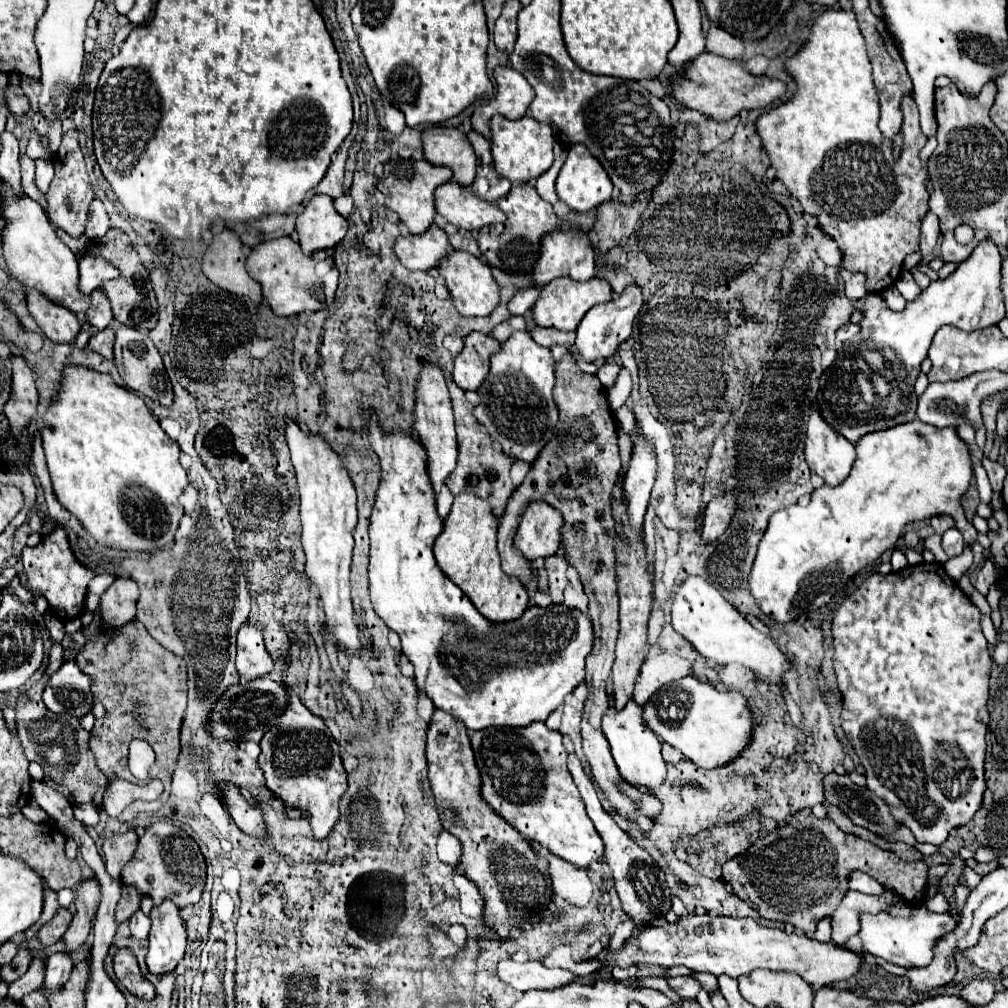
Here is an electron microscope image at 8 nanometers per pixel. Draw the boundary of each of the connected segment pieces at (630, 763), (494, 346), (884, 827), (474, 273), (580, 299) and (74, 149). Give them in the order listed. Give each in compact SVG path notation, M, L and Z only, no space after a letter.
M634 700L628 702L622 712L616 712L614 708L610 708L606 718L602 718L602 730L610 742L612 756L620 770L620 776L628 784L632 784L640 790L652 792L666 780L666 762L660 752L662 742L654 734L650 734L650 730L646 730L642 726L642 708Z
M482 332L464 338L464 350L454 358L452 378L462 390L478 390L490 374L490 358L500 350L500 342Z
M826 774L824 796L826 804L838 806L856 826L862 826L878 836L890 834L898 824L888 812L888 806L882 798L870 792L866 786L854 784L846 774Z
M454 252L440 262L440 274L446 278L454 306L462 316L488 316L500 304L500 286L484 260L466 252Z
M558 278L542 288L538 302L534 304L534 322L542 328L556 328L562 332L574 332L584 314L602 302L612 300L612 286L604 278L590 278L586 282L574 282L572 278Z
M70 130L64 134L60 152L54 158L56 158L54 160L56 174L54 174L54 180L48 188L48 192L46 192L48 204L50 204L50 222L56 228L62 228L64 232L68 232L70 236L80 236L80 234L84 234L84 228L88 222L88 206L94 198L94 190L92 190L88 174L86 174L86 164L84 164L80 146L78 146L76 130Z

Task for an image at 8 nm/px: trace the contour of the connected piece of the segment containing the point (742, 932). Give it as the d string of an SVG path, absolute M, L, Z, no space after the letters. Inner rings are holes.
M688 914L682 916L676 924L666 926L648 926L638 938L630 938L620 948L604 946L596 956L600 968L596 970L598 980L610 980L614 968L628 968L636 964L652 964L652 966L674 966L682 964L696 972L710 972L714 976L728 974L738 978L742 974L750 974L752 970L766 968L774 972L796 972L812 986L830 986L832 982L848 980L860 968L860 956L844 946L822 944L818 940L810 940L806 936L786 934L778 928L766 928L754 922L752 918L726 918L716 916L698 916Z

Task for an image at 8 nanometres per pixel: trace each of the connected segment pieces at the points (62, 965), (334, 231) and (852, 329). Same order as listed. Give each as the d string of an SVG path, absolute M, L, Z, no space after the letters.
M52 954L50 956L50 962L46 964L46 978L44 978L44 990L48 994L54 994L58 990L62 990L62 986L66 984L68 976L70 976L70 970L72 970L74 962L70 956L66 954Z
M320 194L314 196L296 218L296 232L302 252L312 254L338 246L348 232L348 220L336 212L330 196Z
M849 322L838 329L836 332L836 339L841 342L847 342L853 339L859 332L859 324Z

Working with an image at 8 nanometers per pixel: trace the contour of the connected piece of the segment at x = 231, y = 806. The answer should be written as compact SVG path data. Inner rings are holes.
M222 784L222 796L228 806L230 816L234 818L234 822L238 826L246 834L252 834L256 838L264 838L266 830L264 830L264 820L262 820L260 808L256 808L250 800L246 800L242 796L242 792L238 788L234 788L232 784Z

